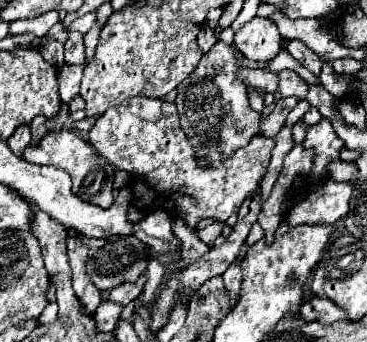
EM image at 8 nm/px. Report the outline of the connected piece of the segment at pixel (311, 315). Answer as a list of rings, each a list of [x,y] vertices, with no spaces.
[[[319,297],[307,299],[301,305],[299,315],[305,321],[319,321],[319,323],[335,323],[339,319],[345,319],[345,311],[339,309],[337,305],[333,305],[327,297],[323,297],[323,299],[319,299]]]

